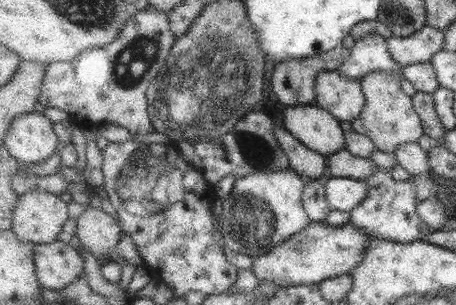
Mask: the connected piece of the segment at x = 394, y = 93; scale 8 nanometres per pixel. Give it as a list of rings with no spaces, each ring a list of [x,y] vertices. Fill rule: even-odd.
[[[372,72],[361,79],[366,93],[366,106],[352,123],[353,130],[368,136],[379,151],[395,154],[400,144],[414,143],[423,136],[425,128],[422,117],[415,110],[413,96],[407,96],[401,86],[399,73]]]

